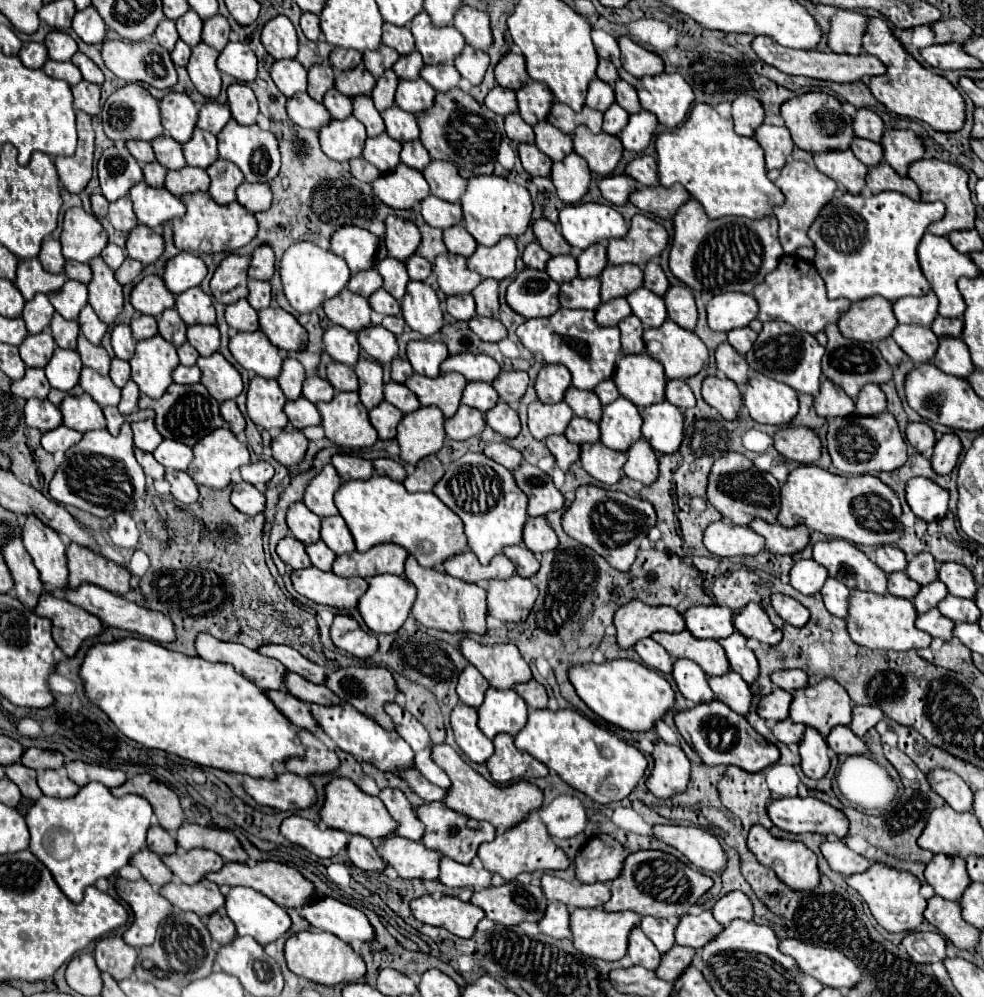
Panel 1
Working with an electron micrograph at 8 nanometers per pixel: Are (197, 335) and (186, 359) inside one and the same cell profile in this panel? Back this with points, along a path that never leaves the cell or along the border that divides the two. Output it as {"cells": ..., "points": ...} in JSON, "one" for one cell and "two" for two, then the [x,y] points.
{"cells":"two","points":[[187,341],[189,341],[189,344],[191,344],[191,346],[195,347],[195,350],[199,352],[200,357]]}

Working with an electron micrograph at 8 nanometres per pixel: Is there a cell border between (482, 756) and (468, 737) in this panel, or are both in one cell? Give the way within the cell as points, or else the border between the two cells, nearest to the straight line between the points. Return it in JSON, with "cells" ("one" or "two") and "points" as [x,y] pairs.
{"cells":"one","points":[[474,746]]}

